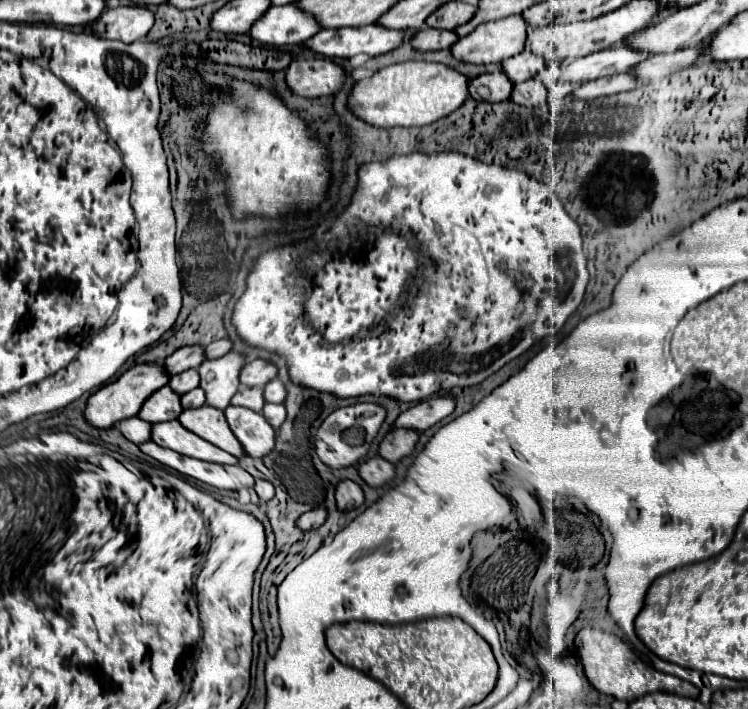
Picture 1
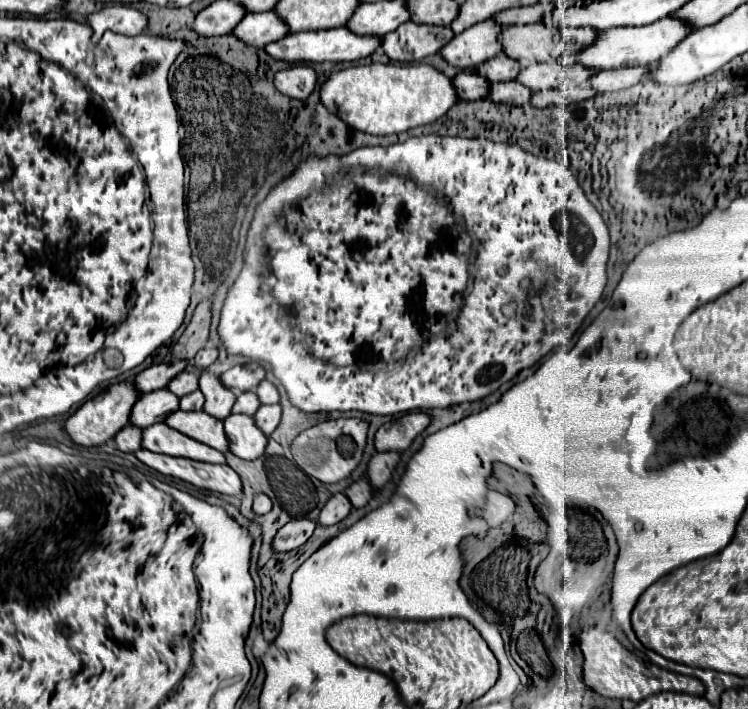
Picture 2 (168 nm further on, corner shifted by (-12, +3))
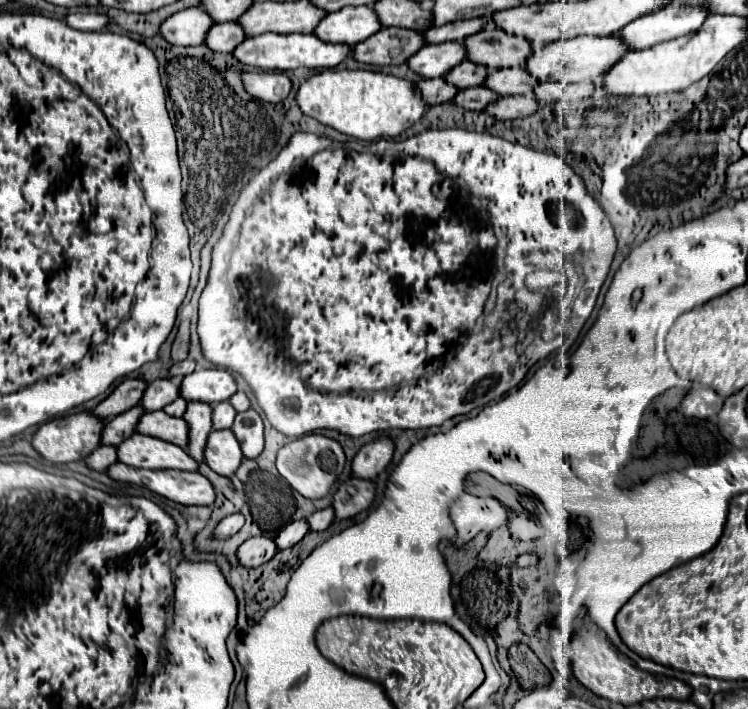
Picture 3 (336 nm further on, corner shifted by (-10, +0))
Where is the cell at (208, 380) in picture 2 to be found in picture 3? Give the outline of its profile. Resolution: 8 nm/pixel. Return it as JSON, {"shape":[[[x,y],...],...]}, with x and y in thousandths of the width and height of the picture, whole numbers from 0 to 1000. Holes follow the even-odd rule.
{"shape":[[[251,567],[246,592],[254,598],[254,626],[249,635],[259,643],[259,632],[275,632],[275,621],[283,609],[283,578],[286,573],[273,567]]]}

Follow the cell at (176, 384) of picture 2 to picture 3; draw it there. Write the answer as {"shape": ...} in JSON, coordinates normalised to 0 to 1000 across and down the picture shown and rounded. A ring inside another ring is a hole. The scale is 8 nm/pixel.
{"shape":[[[206,536],[198,542],[198,550],[193,553],[193,561],[187,564],[187,573],[195,575],[195,581],[217,578],[222,570],[233,567],[241,559],[241,544],[230,536]]]}

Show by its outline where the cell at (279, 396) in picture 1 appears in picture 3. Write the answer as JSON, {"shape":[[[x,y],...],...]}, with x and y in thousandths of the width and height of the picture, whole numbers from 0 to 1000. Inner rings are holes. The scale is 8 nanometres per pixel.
{"shape":[[[316,553],[316,556],[307,561],[307,567],[310,567],[310,573],[313,573],[318,581],[329,581],[329,578],[334,578],[334,573],[337,573],[334,561],[332,561],[326,553]]]}

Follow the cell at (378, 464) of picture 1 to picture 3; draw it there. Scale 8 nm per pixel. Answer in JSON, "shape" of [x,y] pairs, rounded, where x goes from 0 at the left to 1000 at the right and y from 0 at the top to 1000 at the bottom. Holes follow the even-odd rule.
{"shape":[[[444,714],[433,717],[433,719],[422,719],[417,728],[414,728],[414,745],[422,750],[422,748],[436,748],[444,736],[449,733],[449,719]]]}

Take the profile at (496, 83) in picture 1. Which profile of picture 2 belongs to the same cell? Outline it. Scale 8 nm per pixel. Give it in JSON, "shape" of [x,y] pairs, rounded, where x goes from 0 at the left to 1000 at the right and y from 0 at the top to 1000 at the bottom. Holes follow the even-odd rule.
{"shape":[[[612,103],[604,111],[604,120],[610,126],[612,140],[623,140],[623,142],[647,140],[647,131],[652,131],[655,126],[655,120],[636,103]]]}

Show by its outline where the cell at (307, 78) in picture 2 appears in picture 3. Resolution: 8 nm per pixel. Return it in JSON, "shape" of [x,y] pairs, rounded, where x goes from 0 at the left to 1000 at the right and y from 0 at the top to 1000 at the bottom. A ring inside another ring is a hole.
{"shape":[[[340,99],[340,102],[326,102],[324,113],[326,113],[329,127],[340,138],[353,141],[353,144],[364,144],[364,147],[377,144],[390,127],[388,110],[382,104],[377,104],[377,102]]]}

